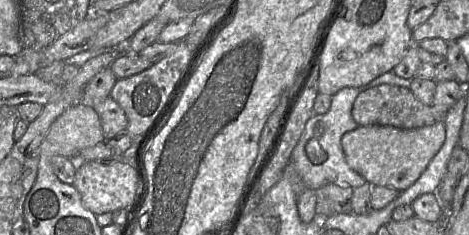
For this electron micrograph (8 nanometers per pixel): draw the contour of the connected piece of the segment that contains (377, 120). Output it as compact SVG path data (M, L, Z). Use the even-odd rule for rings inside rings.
M380 84L358 94L352 117L359 126L390 125L400 129L414 129L444 122L450 108L445 105L426 105L419 101L409 88Z

